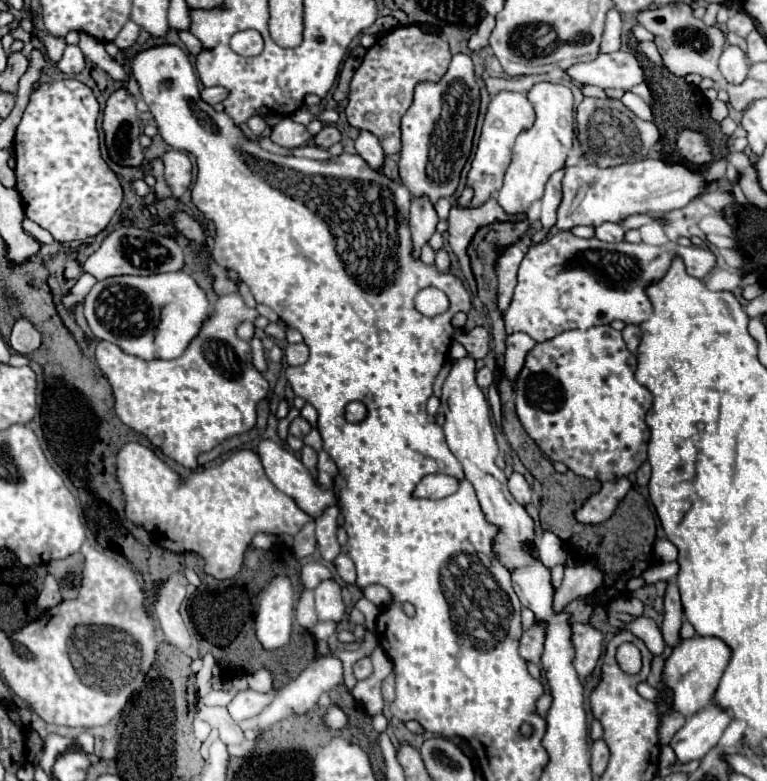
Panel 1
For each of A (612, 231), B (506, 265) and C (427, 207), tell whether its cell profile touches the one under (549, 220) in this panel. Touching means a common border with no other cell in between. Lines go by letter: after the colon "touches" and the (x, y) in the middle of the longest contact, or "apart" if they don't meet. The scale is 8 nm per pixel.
A: apart
B: apart
C: apart

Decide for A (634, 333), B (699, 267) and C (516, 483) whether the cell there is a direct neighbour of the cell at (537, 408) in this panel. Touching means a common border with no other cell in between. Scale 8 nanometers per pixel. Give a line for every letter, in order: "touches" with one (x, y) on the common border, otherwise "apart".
A: touches (626, 344)
B: touches (574, 329)
C: apart

